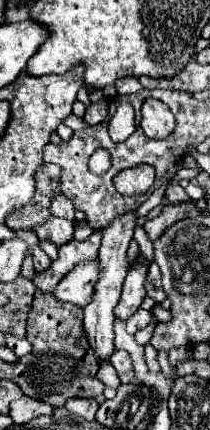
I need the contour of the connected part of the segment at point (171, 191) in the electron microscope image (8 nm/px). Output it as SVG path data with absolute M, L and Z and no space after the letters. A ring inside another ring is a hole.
M175 185L175 187L167 187L165 189L165 195L167 195L167 199L169 199L169 203L179 203L179 201L191 201L191 197L185 193L185 189L183 187L179 187L179 185Z

